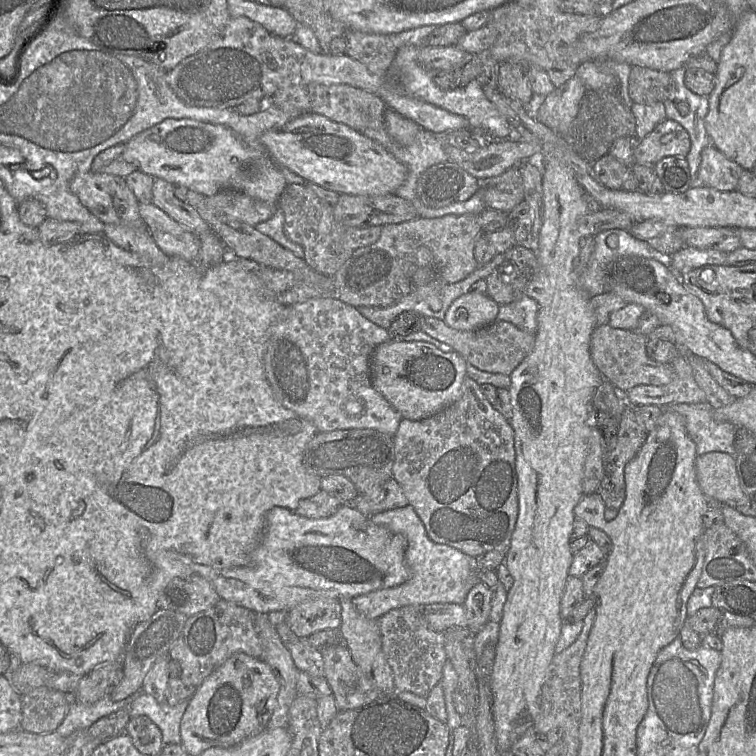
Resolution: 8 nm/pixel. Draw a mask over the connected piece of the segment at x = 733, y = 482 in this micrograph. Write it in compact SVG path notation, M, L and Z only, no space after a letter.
M723 452L698 455L695 470L698 485L708 499L733 506L752 500L740 487L734 456Z

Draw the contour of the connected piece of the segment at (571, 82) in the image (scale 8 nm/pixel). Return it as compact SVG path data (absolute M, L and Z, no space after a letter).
M574 75L546 96L539 108L536 120L556 134L568 137L585 91L582 80Z

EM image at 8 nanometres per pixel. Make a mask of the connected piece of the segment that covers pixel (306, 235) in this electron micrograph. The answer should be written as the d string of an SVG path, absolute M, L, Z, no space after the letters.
M288 184L278 206L284 212L287 238L302 246L305 262L325 276L332 277L355 250L375 243L381 235L382 226L359 228L339 223L334 217L333 205L319 198L306 184Z

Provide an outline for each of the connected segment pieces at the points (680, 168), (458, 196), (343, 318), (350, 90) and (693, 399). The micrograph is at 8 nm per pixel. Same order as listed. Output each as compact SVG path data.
M664 157L654 164L654 170L665 192L682 193L691 187L689 168L685 157Z
M441 162L424 171L417 181L416 199L427 208L463 202L479 189L479 179L455 163Z
M312 298L303 302L299 302L285 307L279 318L274 322L270 328L266 351L264 355L264 366L267 380L272 388L276 399L287 409L292 410L302 418L310 421L315 425L318 432L330 432L334 430L347 429L375 429L379 432L394 436L397 432L399 423L402 419L401 415L392 407L392 405L374 389L370 377L370 362L371 356L380 344L385 343L391 339L387 329L380 327L373 322L366 319L356 307L343 303L334 298Z
M312 84L311 112L364 132L378 126L387 109L376 95L346 84Z
M680 355L670 363L674 378L666 385L638 385L627 391L632 406L654 404L666 407L671 404L696 404L706 402L703 390L697 385L691 366Z

